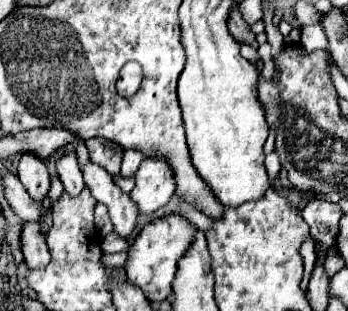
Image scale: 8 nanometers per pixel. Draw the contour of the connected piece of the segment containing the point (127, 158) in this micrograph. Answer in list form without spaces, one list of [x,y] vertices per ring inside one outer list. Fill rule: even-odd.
[[[125,150],[125,156],[123,156],[123,164],[121,164],[121,176],[123,178],[133,178],[139,164],[143,160],[143,154],[141,152],[135,152],[135,150]]]

